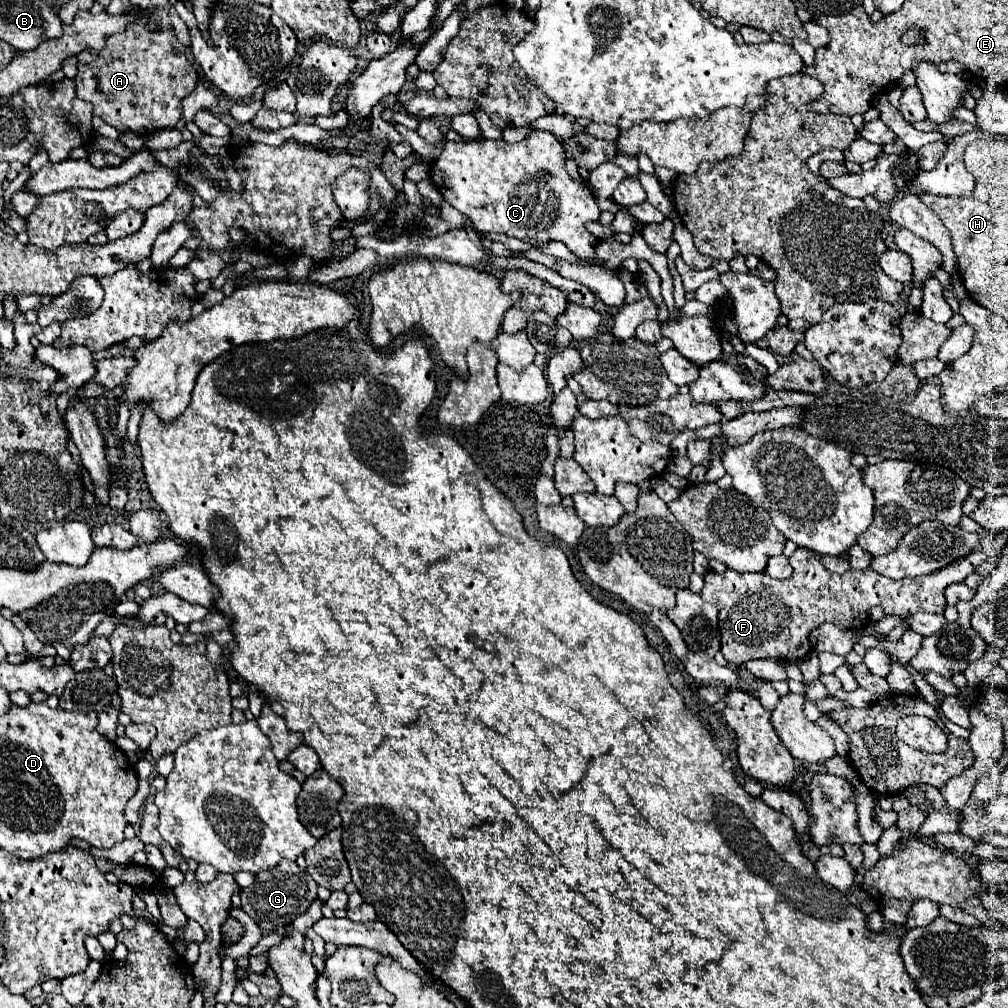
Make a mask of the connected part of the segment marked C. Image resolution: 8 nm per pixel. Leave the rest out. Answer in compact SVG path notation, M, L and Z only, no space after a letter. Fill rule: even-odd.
M533 132L519 144L507 144L503 140L471 140L465 144L447 142L443 154L433 162L431 180L437 190L443 194L445 202L455 206L459 212L471 218L479 232L497 232L505 236L519 238L529 242L535 248L541 248L553 240L563 242L583 264L595 258L595 248L599 238L593 236L585 224L599 220L599 206L595 202L593 192L575 178L569 176L563 158L561 142L547 132Z

